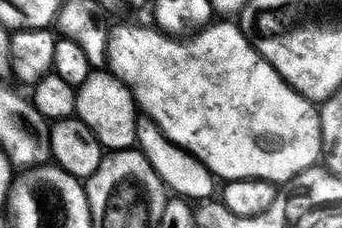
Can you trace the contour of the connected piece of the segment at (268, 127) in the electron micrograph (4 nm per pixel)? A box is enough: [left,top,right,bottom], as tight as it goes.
[108,21,323,185]

